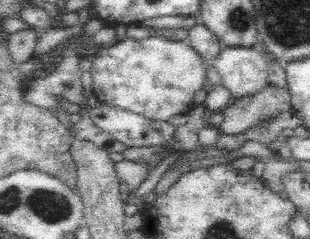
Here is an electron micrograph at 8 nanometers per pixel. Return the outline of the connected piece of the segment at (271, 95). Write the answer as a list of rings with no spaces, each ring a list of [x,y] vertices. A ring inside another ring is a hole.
[[[268,83],[256,95],[244,97],[244,99],[234,99],[234,103],[230,107],[224,107],[222,109],[224,123],[218,129],[222,131],[222,135],[244,133],[244,131],[252,129],[254,125],[258,125],[260,121],[268,121],[268,119],[278,117],[284,111],[292,111],[290,99],[292,97],[290,97],[288,89]]]

